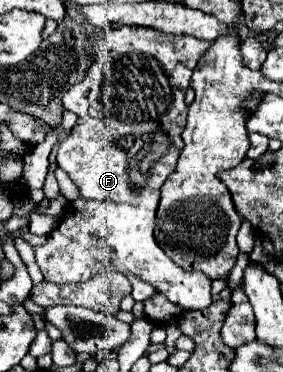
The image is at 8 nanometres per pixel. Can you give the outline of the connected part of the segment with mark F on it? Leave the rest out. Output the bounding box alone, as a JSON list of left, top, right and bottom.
[34,26,210,310]

